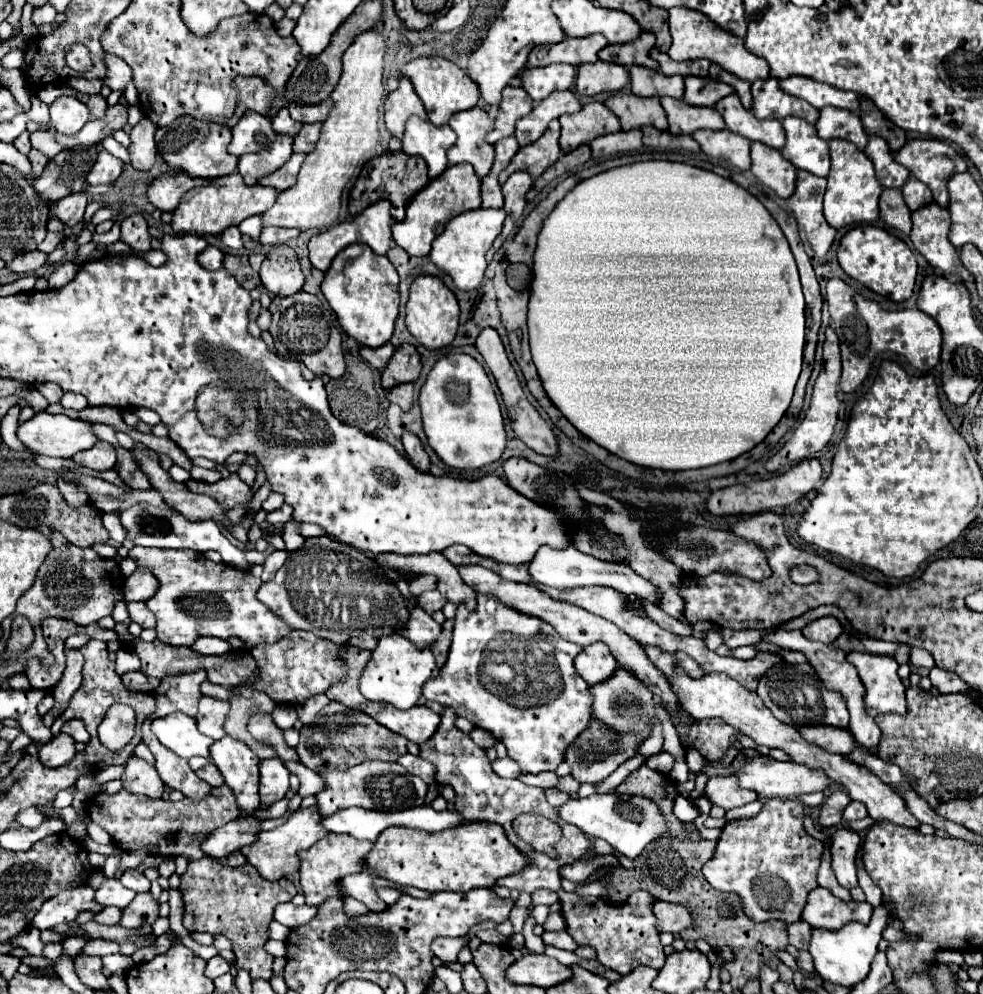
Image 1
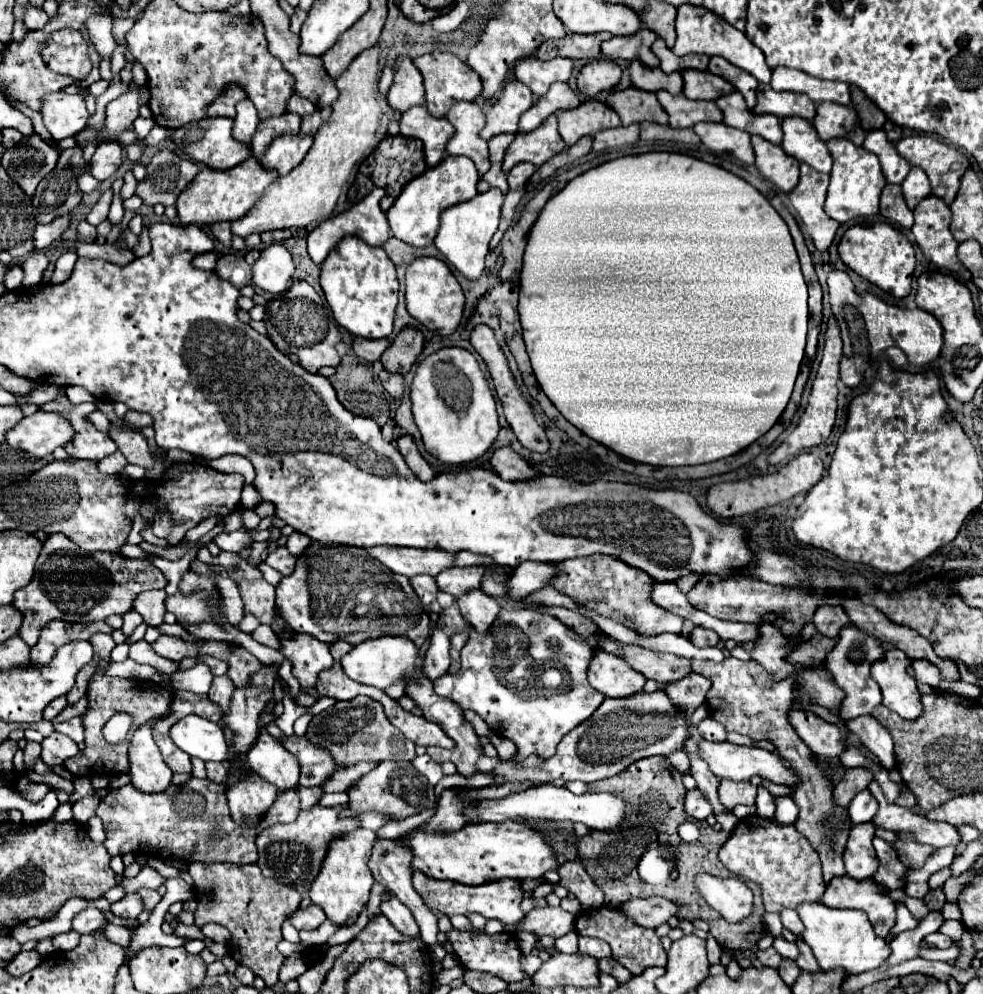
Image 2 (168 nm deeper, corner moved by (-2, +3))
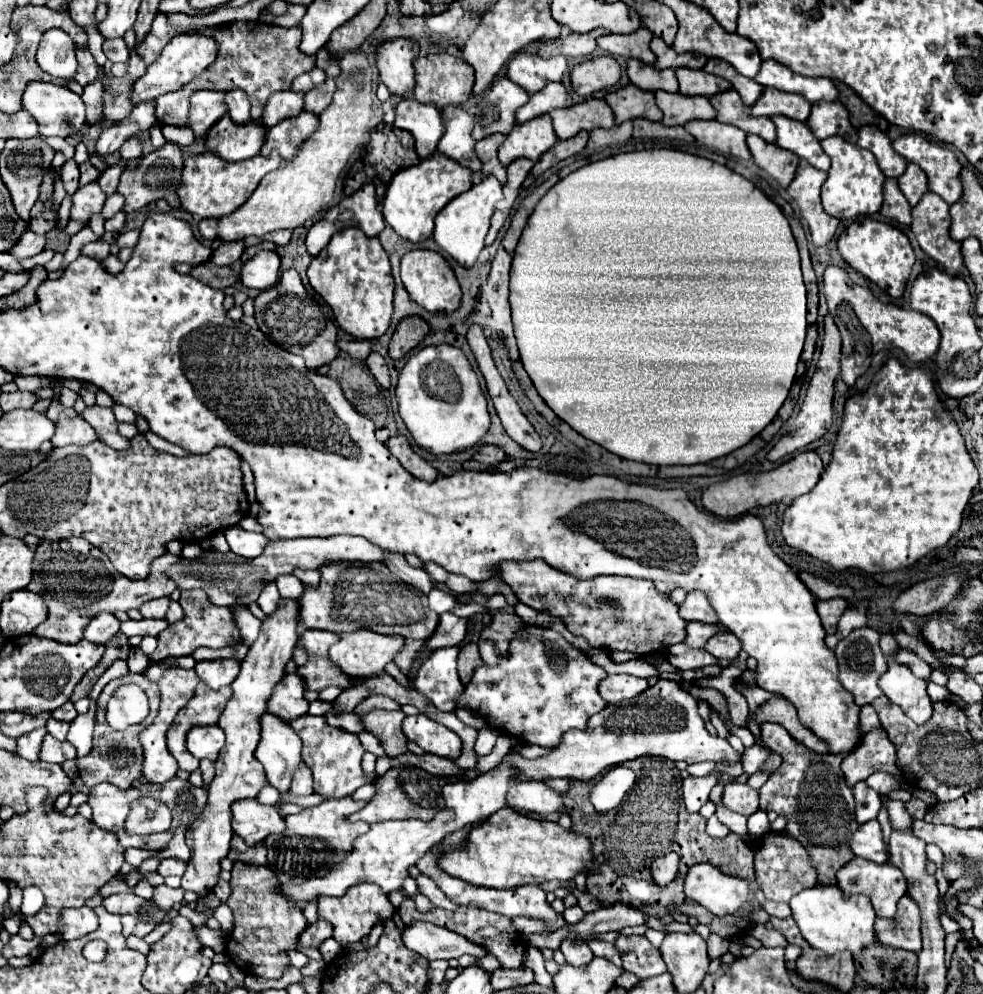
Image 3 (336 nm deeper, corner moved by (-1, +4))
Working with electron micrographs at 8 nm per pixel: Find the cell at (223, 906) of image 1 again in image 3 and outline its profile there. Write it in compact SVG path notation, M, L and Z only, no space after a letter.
M234 862L234 868L230 874L232 874L232 878L230 878L232 892L230 892L230 898L226 900L226 904L234 912L234 928L232 928L226 952L228 952L230 960L244 974L254 974L254 976L262 976L262 978L280 978L282 970L290 964L286 952L294 948L294 944L298 942L298 934L306 928L308 922L306 922L302 910L296 904L292 904L284 894L278 892L278 878L268 866L250 866L244 862Z

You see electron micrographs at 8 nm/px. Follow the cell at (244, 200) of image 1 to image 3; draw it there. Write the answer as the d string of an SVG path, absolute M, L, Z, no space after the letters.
M210 152L188 156L184 162L184 170L182 170L182 182L176 190L180 198L180 206L182 210L190 212L196 218L222 218L226 214L232 214L250 198L250 194L256 190L260 180L268 172L280 166L280 162L282 160L278 154L270 154L268 158L258 154L250 160L242 160L236 164L222 162L216 154L210 154Z

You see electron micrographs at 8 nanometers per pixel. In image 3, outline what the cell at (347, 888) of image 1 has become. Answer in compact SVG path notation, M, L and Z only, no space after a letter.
M412 922L402 930L402 942L424 956L426 960L450 960L460 958L462 954L470 954L476 958L486 956L480 946L466 942L466 938L454 934L452 930L440 928L430 922Z

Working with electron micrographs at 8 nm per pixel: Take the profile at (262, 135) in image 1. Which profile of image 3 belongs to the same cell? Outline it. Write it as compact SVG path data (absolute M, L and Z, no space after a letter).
M230 90L226 92L226 104L228 104L228 114L236 124L248 124L250 118L250 102L246 92L242 90Z

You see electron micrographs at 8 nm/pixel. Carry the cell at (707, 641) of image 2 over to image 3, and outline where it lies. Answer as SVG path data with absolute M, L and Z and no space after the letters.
M722 632L722 634L716 634L712 636L706 646L704 646L712 656L716 656L718 660L734 660L738 658L738 652L742 648L740 640L730 634L730 632Z

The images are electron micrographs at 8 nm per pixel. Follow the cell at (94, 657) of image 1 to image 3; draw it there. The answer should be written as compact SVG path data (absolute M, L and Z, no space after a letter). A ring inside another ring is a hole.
M142 673L137 674L136 679L133 680L116 680L116 682L110 682L100 698L98 698L98 710L96 710L96 730L94 730L94 746L90 750L88 756L84 758L76 758L78 762L78 774L80 778L86 782L86 786L96 786L100 782L110 782L110 784L116 784L116 786L122 786L122 788L128 788L136 778L142 776L142 748L138 746L138 730L142 730L142 726L130 726L128 730L124 732L116 732L114 728L110 728L110 724L106 722L106 704L108 704L108 698L112 696L114 688L120 686L120 684L136 683L138 684L148 696L150 700L150 714L148 714L148 722L150 718L154 718L158 714L158 704L160 704L160 694L158 694L158 686L154 682L150 682L148 678ZM98 736L104 736L102 740L98 740Z

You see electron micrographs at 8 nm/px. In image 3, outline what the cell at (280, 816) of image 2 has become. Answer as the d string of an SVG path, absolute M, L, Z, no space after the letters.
M302 764L300 770L296 770L294 774L294 780L292 780L292 786L286 794L282 794L282 804L286 804L290 798L296 798L296 796L310 796L312 794L312 774L310 770Z

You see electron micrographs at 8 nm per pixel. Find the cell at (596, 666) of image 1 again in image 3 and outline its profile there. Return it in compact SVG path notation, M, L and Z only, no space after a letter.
M608 674L598 684L598 692L606 702L630 700L646 688L648 688L646 678L636 678L636 676L630 676L630 674Z

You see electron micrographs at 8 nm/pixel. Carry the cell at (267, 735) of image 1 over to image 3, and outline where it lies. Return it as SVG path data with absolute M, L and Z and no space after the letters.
M304 714L296 720L288 720L288 724L302 738L302 760L312 770L316 794L322 794L326 798L344 798L344 796L350 796L362 784L372 782L364 778L364 772L360 766L364 748L356 734L350 734L342 728L332 728L326 724L322 716L310 716L310 714Z

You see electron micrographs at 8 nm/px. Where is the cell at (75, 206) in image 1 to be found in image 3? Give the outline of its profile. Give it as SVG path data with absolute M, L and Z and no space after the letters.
M28 230L26 234L22 234L20 242L10 250L10 254L14 258L32 258L38 252L42 252L46 246L46 236L42 234L34 234L32 230Z

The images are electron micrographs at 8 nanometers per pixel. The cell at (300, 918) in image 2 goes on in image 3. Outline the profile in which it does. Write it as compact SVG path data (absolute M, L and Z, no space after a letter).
M318 918L314 924L308 924L306 930L302 930L300 944L308 948L318 948L330 936L332 936L330 922L324 922L324 918Z

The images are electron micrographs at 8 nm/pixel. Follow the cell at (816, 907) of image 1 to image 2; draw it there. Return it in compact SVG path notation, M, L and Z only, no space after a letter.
M847 875L833 877L827 885L821 903L835 909L861 909L869 915L875 933L879 937L887 937L891 927L895 925L895 903L891 897L883 895L887 889L871 879L851 879Z

